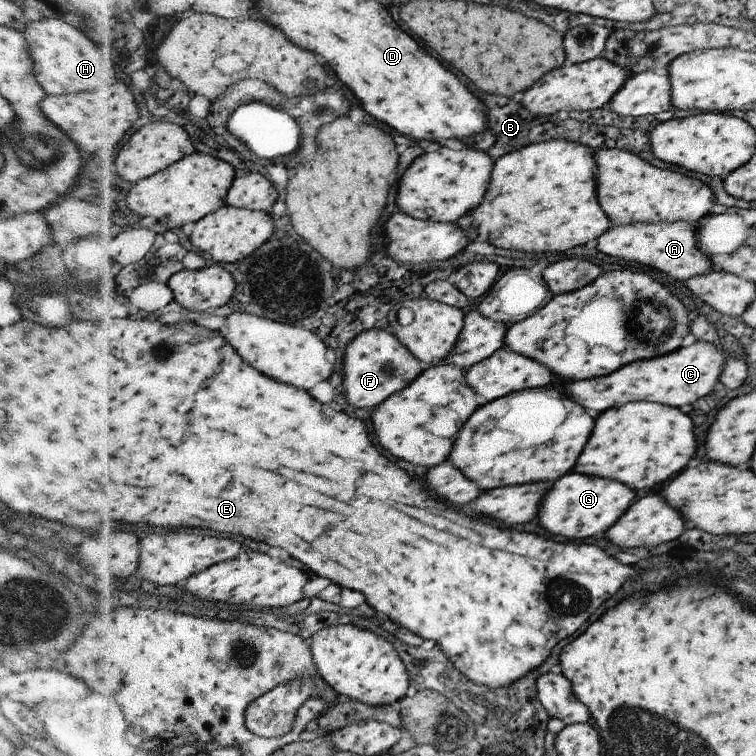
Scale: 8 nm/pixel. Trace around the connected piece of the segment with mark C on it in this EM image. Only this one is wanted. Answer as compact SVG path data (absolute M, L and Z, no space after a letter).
M698 341L672 353L631 362L614 374L606 375L606 378L571 381L572 384L566 388L566 392L582 408L590 410L591 413L596 412L596 416L604 412L604 408L608 410L636 400L652 400L679 409L684 404L692 404L712 392L726 360L722 352L721 346Z

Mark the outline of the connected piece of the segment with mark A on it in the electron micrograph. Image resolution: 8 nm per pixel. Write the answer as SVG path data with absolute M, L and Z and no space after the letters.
M688 221L616 225L608 232L602 233L602 238L596 240L596 248L608 256L640 262L676 280L685 281L693 276L715 270L711 260L697 247L696 236L694 224Z

